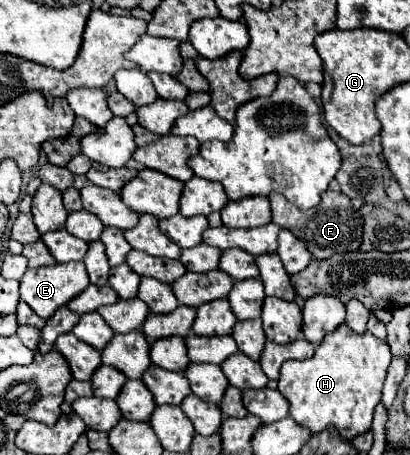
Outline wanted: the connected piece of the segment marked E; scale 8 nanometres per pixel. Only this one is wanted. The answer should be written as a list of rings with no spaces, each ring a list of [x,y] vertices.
[[[81,261],[27,269],[27,273],[21,279],[21,301],[25,301],[41,319],[49,319],[59,307],[67,305],[75,295],[79,295],[83,289],[87,289],[87,285],[89,285],[89,277],[87,277],[85,265]]]

